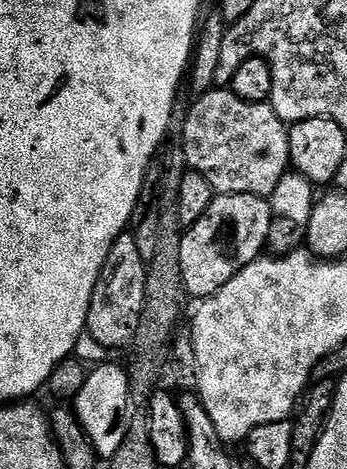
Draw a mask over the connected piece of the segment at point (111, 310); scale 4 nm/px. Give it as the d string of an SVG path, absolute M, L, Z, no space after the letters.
M125 234L110 246L106 262L98 274L98 282L88 303L87 335L102 347L115 350L131 341L142 314L143 298L147 284L146 263L136 246L135 237Z

